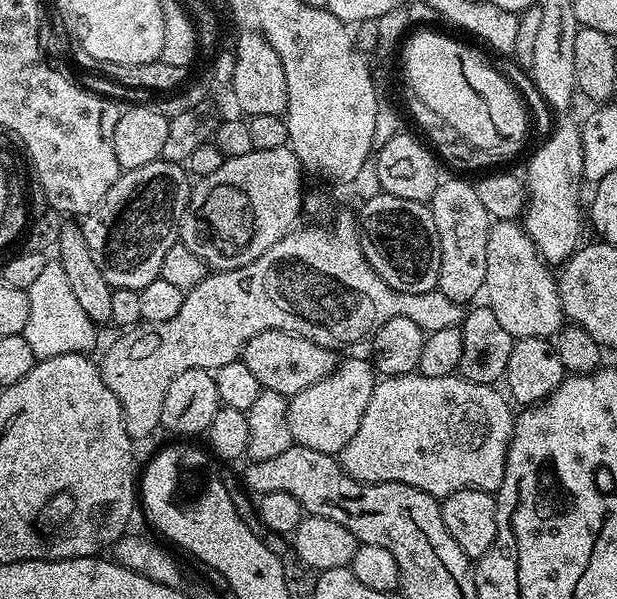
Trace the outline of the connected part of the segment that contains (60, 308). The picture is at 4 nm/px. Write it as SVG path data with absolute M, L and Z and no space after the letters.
M47 262L36 282L29 288L29 294L28 326L24 326L22 335L26 337L28 346L32 346L35 358L47 360L60 354L86 354L91 351L89 348L94 344L96 325L90 321L80 302L72 294L72 285L68 283L61 264Z

